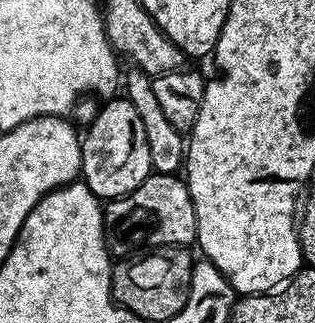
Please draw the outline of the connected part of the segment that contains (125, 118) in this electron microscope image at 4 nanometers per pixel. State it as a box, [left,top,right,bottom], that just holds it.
[80,99,152,199]

